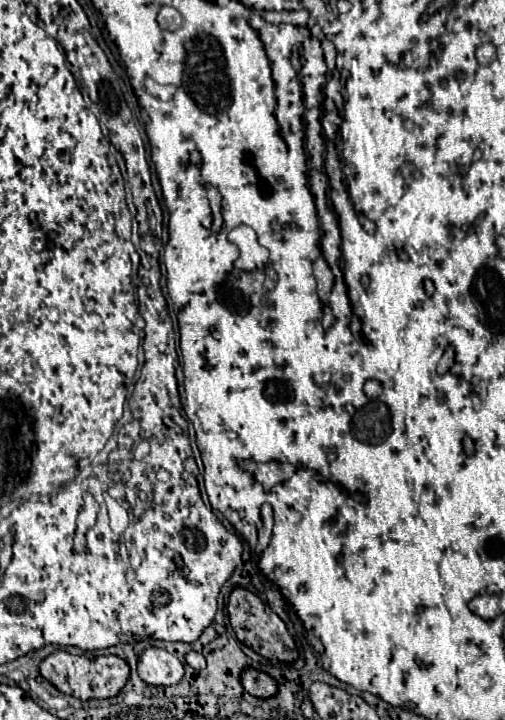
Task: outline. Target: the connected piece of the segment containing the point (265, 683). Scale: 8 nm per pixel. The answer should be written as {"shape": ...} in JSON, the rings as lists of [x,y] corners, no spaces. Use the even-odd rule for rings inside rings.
{"shape":[[[255,668],[243,670],[241,684],[251,696],[257,696],[257,698],[271,698],[271,696],[277,694],[275,692],[275,680],[269,674],[255,670]]]}

